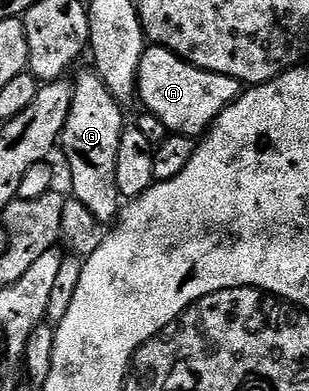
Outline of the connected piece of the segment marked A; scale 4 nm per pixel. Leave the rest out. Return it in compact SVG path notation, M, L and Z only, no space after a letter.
M148 46L143 52L139 67L138 99L142 107L156 115L176 136L199 138L211 123L239 97L239 81L225 74L213 74L193 66L167 48Z

